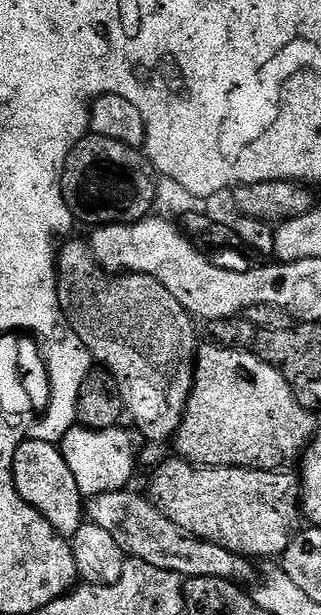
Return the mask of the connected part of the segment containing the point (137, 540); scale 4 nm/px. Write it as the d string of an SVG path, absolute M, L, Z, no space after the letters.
M126 489L109 492L108 494L99 494L97 497L90 499L85 506L85 514L90 525L105 528L105 532L109 532L109 536L113 536L113 540L117 540L117 544L122 548L124 555L140 558L148 564L153 564L156 568L167 569L184 579L213 576L214 578L230 578L243 584L246 583L246 578L254 576L255 570L251 567L254 565L242 554L234 554L217 544L206 542L189 532L185 532L185 528L177 528L177 524L173 524L173 520L165 517L144 495L142 498L139 494L131 493L130 489Z

